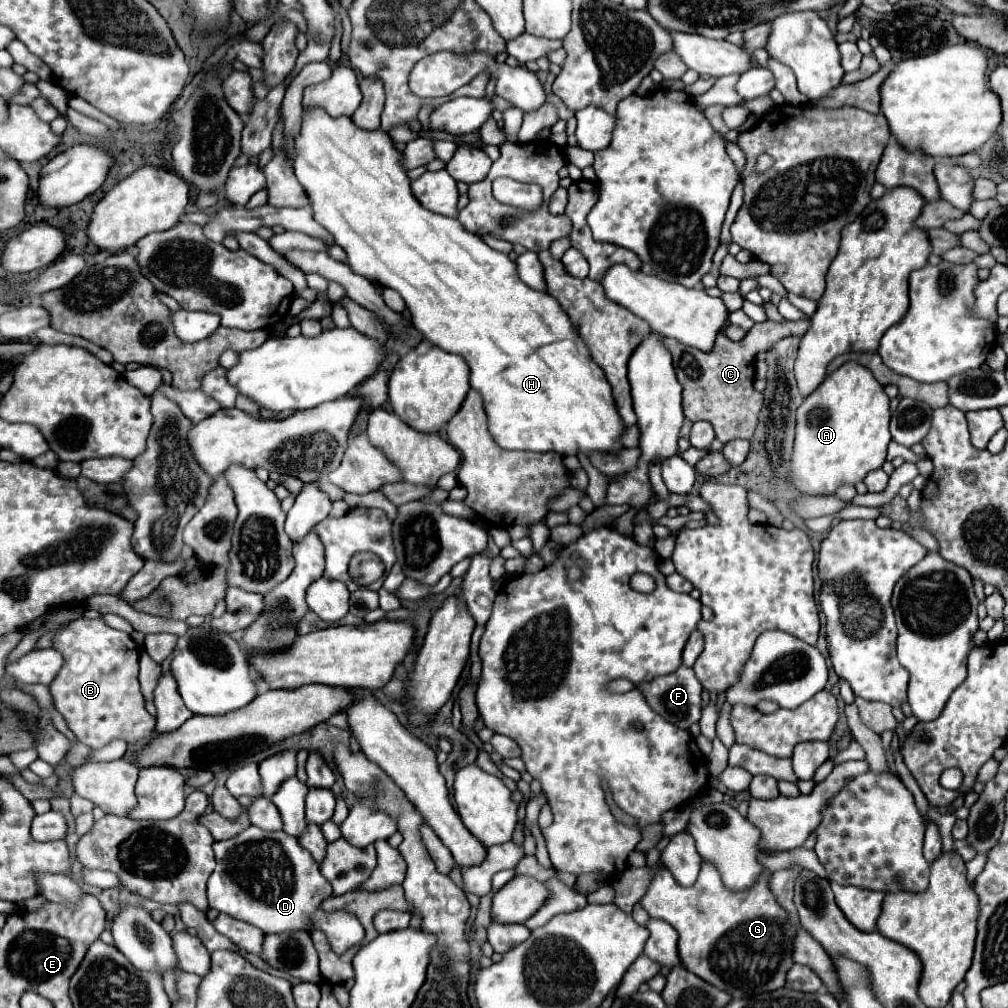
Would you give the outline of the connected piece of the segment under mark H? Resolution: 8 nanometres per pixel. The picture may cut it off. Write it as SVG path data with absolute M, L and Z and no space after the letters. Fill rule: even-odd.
M322 109L312 111L310 115L302 117L302 129L300 135L296 137L296 151L298 157L294 161L294 171L298 181L302 183L302 187L306 189L310 201L312 201L312 209L314 209L314 219L334 237L334 243L338 243L348 259L346 263L352 267L354 273L364 275L370 281L380 283L382 287L390 287L394 291L398 291L402 295L402 299L406 301L410 315L412 315L412 323L414 327L418 327L418 331L432 341L434 345L438 345L440 349L460 355L466 359L468 367L470 367L470 387L476 389L482 399L484 399L484 411L488 417L488 429L494 437L494 441L504 447L504 449L524 449L524 451L554 451L560 453L562 457L568 455L586 455L590 457L592 453L608 453L608 455L616 455L620 453L622 447L622 435L626 431L626 425L622 425L622 419L618 415L616 409L616 401L612 397L612 389L604 377L604 371L594 363L584 339L578 335L578 329L572 327L568 315L562 311L560 303L546 291L536 291L530 289L520 277L518 277L518 267L514 261L508 259L506 253L500 253L492 247L488 247L478 235L466 231L458 219L448 219L444 215L426 211L412 195L410 191L410 179L406 177L406 171L400 163L400 151L396 151L392 139L388 133L374 129L374 131L366 131L360 129L352 123L352 119L348 117L338 117L332 119L330 115L326 115Z

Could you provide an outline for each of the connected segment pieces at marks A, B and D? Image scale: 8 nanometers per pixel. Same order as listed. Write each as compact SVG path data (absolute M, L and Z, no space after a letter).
M848 361L830 373L796 411L796 441L792 475L802 493L834 495L842 483L858 483L866 473L880 469L890 443L890 397L872 371Z
M78 617L54 637L54 649L64 655L64 667L50 685L54 707L64 715L72 733L88 747L102 747L116 737L124 737L128 745L144 745L154 737L156 719L146 711L138 685L138 647L128 633L112 629L98 619Z
M246 829L232 839L216 841L214 855L216 869L208 879L208 903L220 913L252 923L264 933L308 929L310 923L314 923L326 933L336 953L344 953L348 947L362 941L364 931L354 915L342 911L324 915L324 911L318 909L322 899L332 895L330 883L322 879L318 863L314 863L312 855L296 837Z

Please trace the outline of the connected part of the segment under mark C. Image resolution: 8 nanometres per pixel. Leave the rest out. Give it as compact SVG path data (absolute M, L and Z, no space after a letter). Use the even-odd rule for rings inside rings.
M766 321L766 323L754 325L754 327L746 333L746 337L744 337L742 341L732 341L732 339L728 339L724 333L720 333L718 339L716 339L714 349L708 351L708 353L702 353L702 351L698 351L698 349L694 349L694 347L686 347L686 345L682 345L682 343L676 341L676 339L664 339L664 343L666 343L666 347L670 349L672 359L674 359L676 377L678 377L680 385L684 387L684 391L682 391L684 417L690 419L690 421L702 421L702 419L704 419L704 421L712 423L714 433L716 433L716 439L722 441L722 443L726 443L724 449L722 449L724 455L722 455L720 451L708 451L706 459L702 459L702 461L696 463L696 471L700 471L700 473L706 475L706 477L716 477L716 475L726 473L732 465L736 467L736 465L740 465L740 463L746 459L748 449L750 449L750 443L744 441L744 439L750 439L750 437L754 435L754 429L756 429L758 417L760 417L760 409L764 407L764 395L754 389L754 361L756 361L756 355L762 353L762 351L770 351L770 349L772 349L780 339L784 339L784 337L790 337L790 335L802 337L802 335L808 331L808 327L810 327L808 321L790 321L790 323Z

